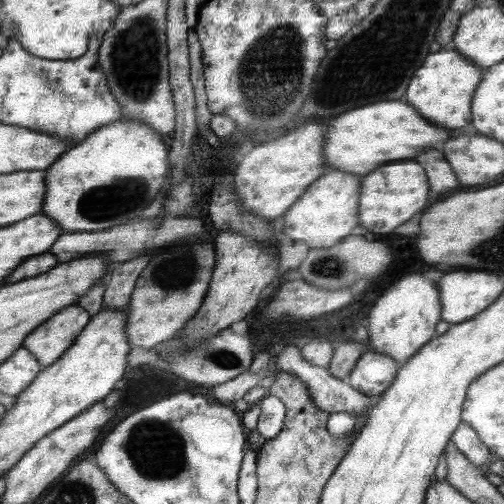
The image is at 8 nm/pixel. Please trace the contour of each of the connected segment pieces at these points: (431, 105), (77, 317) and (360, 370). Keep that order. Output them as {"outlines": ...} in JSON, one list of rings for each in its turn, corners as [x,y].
{"outlines":[[[[440,50],[426,58],[426,66],[422,66],[422,70],[418,70],[418,78],[410,82],[406,100],[428,122],[434,122],[444,130],[460,130],[464,126],[470,126],[473,120],[474,92],[482,82],[484,76],[482,70],[484,70],[482,67],[470,62],[470,58],[462,56],[460,52]]],[[[70,306],[36,329],[26,340],[25,347],[37,354],[48,367],[56,364],[93,321],[93,315],[82,306]]],[[[366,348],[350,373],[349,386],[377,399],[395,380],[399,365],[390,355]]]]}

